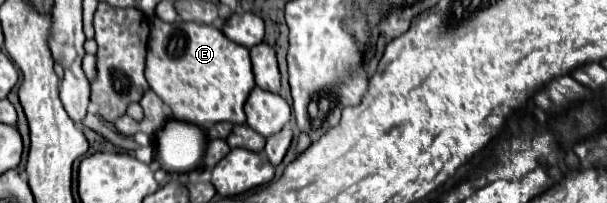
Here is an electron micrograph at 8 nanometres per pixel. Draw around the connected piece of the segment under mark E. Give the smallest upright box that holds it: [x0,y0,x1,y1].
[146,18,254,126]

